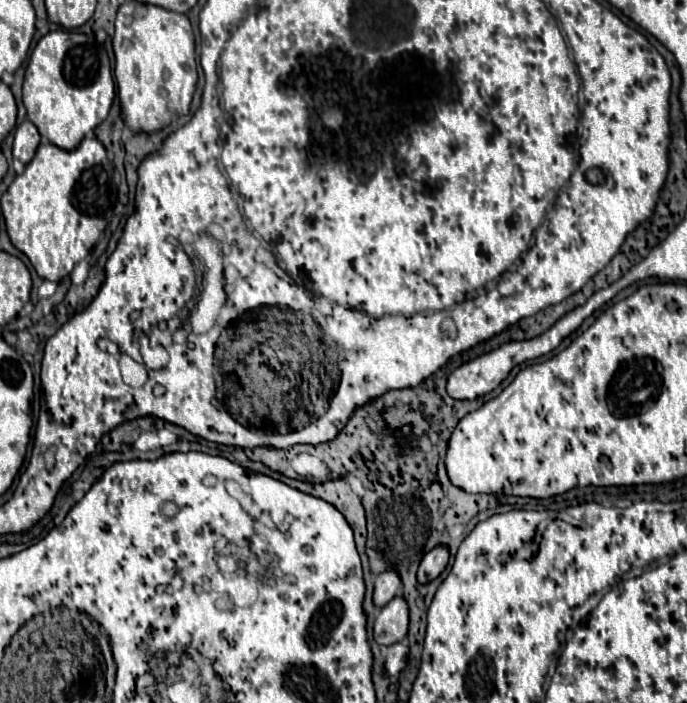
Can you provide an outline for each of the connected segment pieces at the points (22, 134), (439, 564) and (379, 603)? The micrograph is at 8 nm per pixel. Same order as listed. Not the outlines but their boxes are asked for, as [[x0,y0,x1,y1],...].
[[13,120,39,164],[417,546,449,584],[373,570,401,608]]

